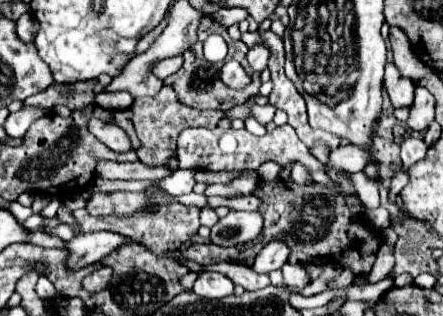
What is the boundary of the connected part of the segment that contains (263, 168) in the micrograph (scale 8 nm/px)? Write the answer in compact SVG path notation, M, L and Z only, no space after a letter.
M265 162L265 164L261 164L259 166L259 176L261 176L261 180L263 182L269 182L269 184L273 184L273 182L277 182L277 178L279 178L279 172L281 172L281 166L277 166L275 162Z

